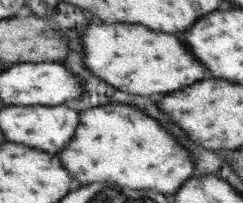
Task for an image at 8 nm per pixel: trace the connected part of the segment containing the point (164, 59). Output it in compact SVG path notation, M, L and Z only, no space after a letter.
M132 23L92 25L81 35L84 64L94 75L120 91L136 95L169 94L196 81L208 79L208 69L182 45L183 39L170 33L154 33L148 27Z

